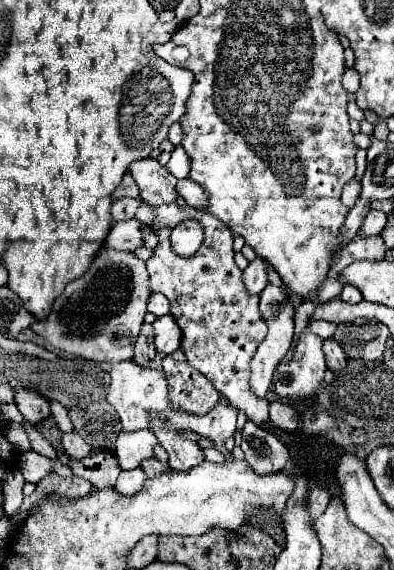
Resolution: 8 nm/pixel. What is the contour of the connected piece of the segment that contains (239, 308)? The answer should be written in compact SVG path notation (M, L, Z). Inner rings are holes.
M163 204L157 206L155 212L157 220L153 222L153 230L159 236L159 246L155 248L153 258L147 260L151 276L149 288L169 298L173 318L183 330L181 350L189 364L205 374L207 380L247 416L247 420L265 426L269 422L269 402L267 398L255 398L255 394L251 394L249 362L267 334L267 324L259 314L259 296L247 294L241 270L233 260L233 234L229 226L223 226L223 222L207 212L197 212L189 206L179 208L177 204ZM187 218L193 218L203 226L205 240L193 256L183 258L173 252L169 236L171 230ZM167 256L173 256L173 260Z

